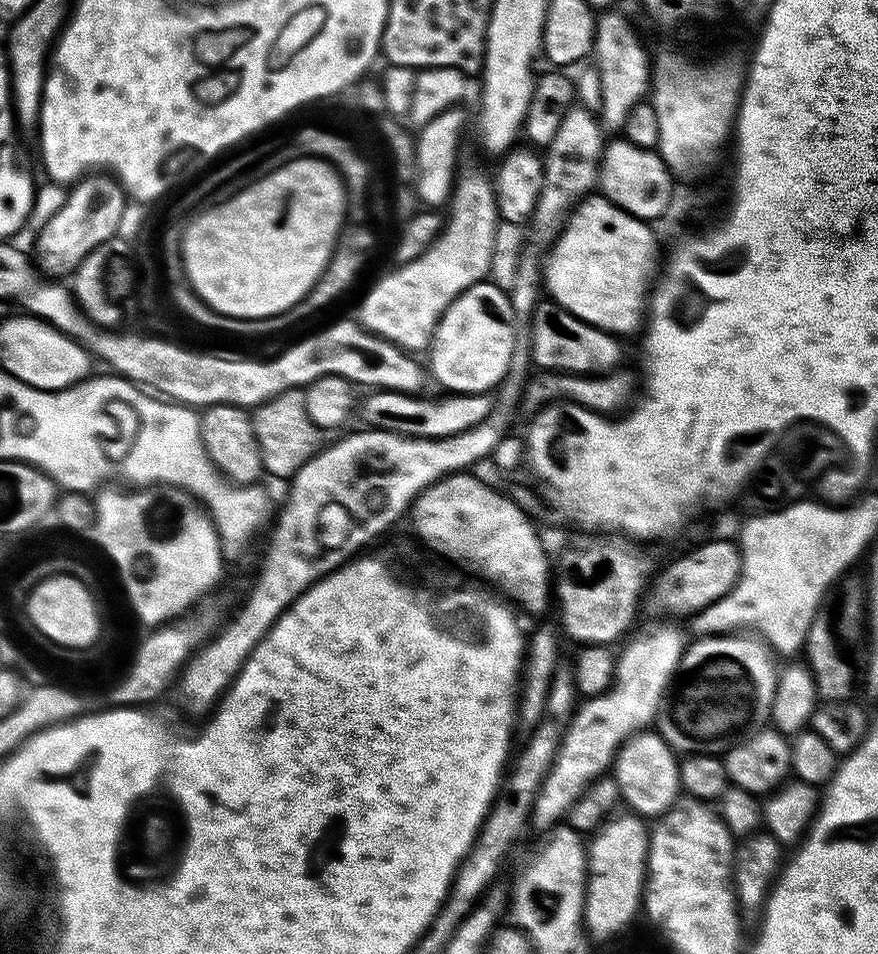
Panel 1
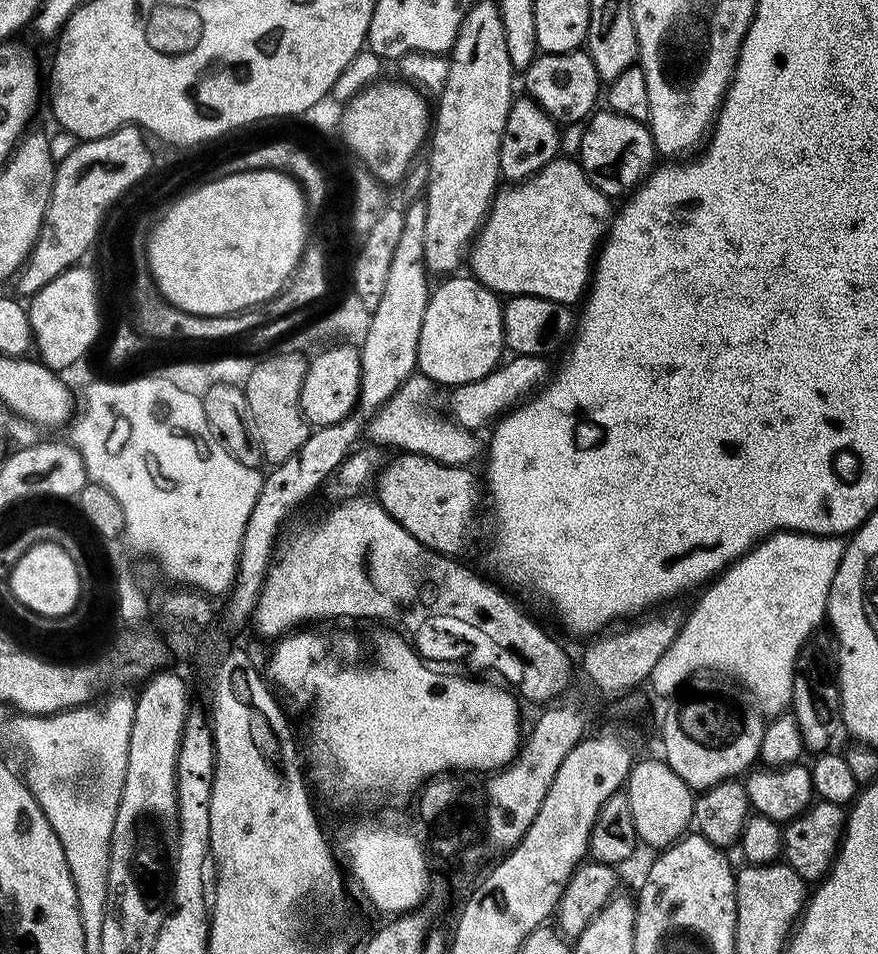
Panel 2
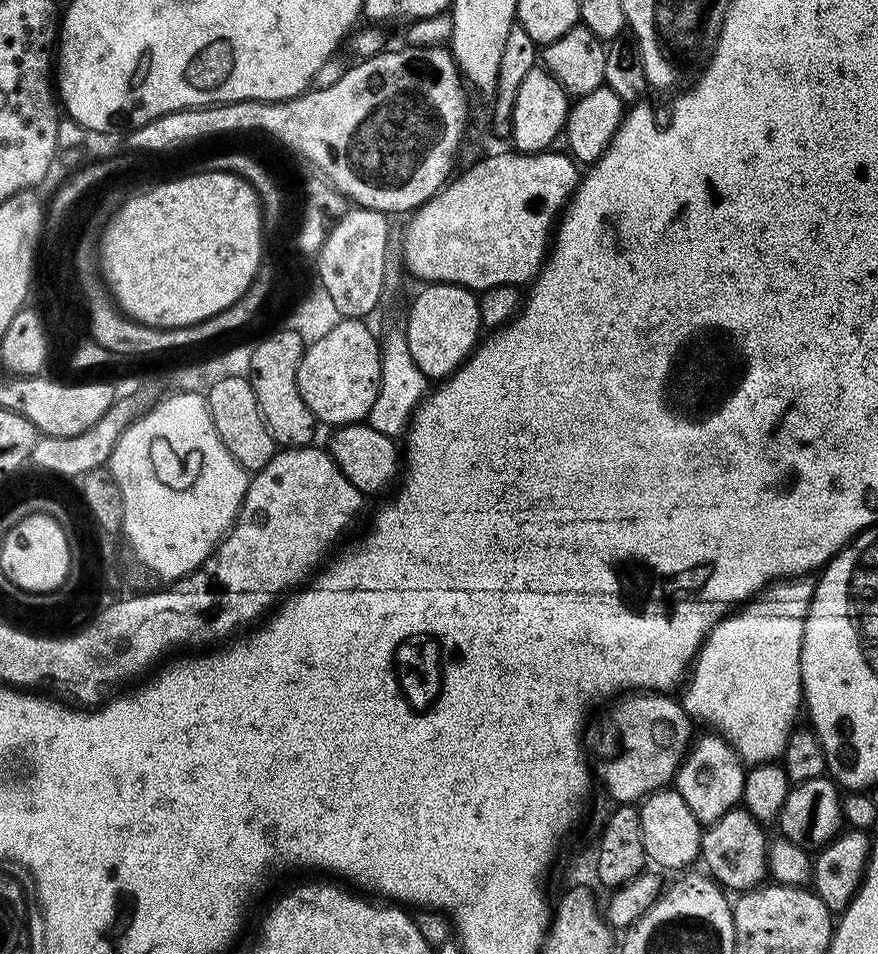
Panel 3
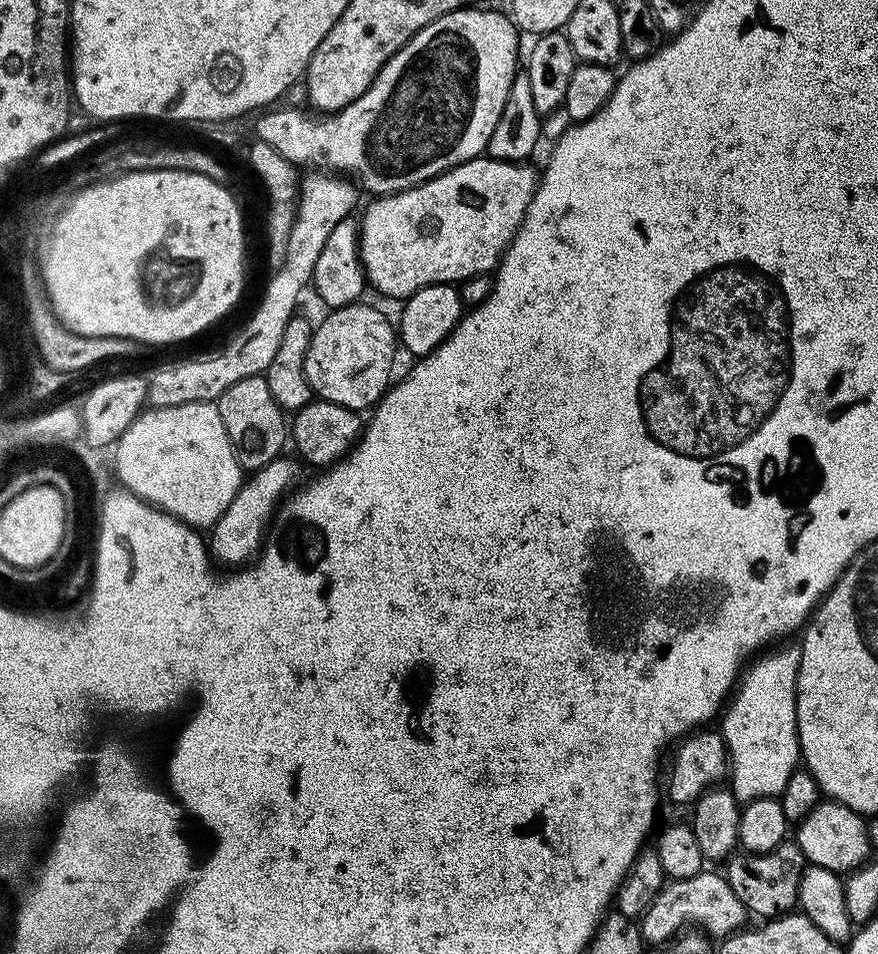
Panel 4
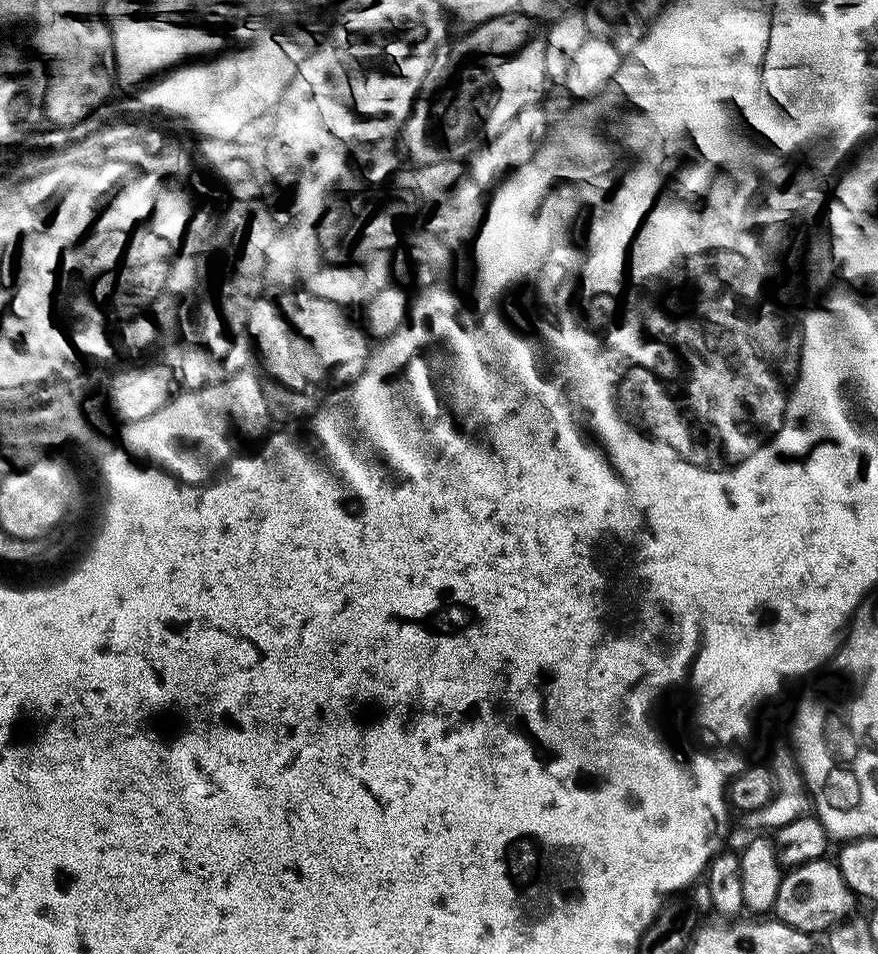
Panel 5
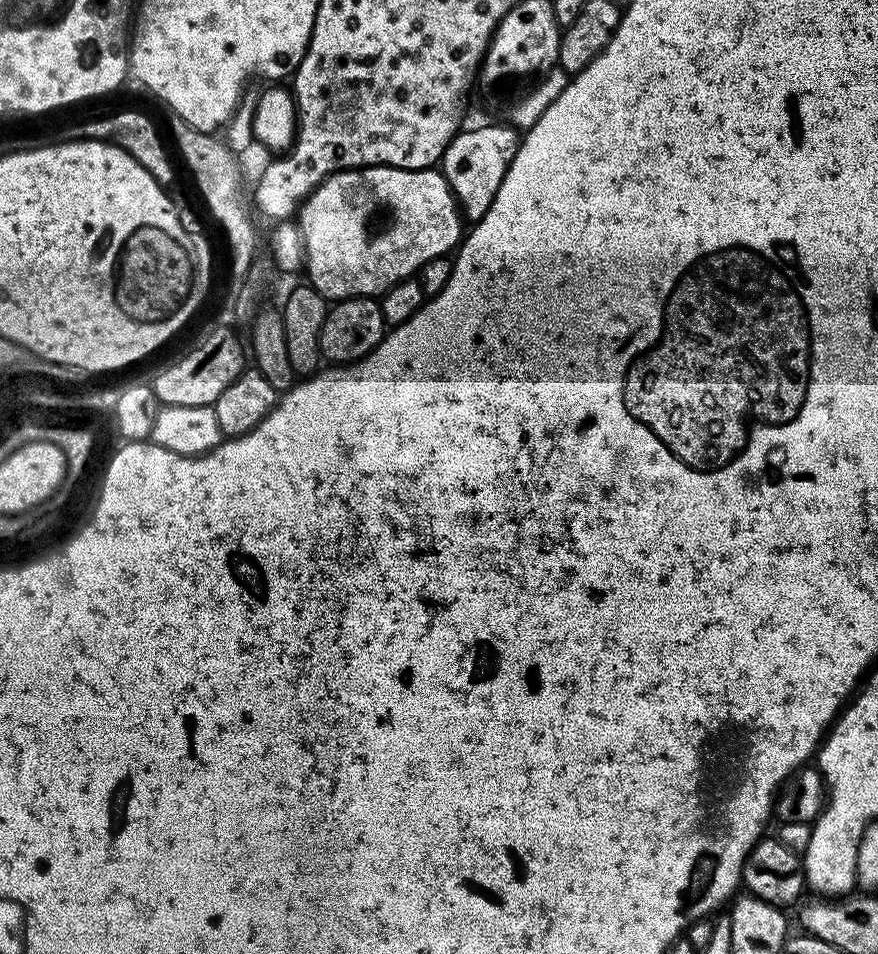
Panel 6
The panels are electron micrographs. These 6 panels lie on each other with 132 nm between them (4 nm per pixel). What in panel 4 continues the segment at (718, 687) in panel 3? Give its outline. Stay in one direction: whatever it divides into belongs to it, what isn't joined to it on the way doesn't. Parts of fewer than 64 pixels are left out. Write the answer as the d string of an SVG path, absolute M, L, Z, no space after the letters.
M796 646L780 647L773 647L764 654L769 656L761 655L743 669L723 709L719 721L721 724L718 724L730 761L730 787L741 806L756 799L779 797L802 760L796 725L796 679L800 669L800 649Z

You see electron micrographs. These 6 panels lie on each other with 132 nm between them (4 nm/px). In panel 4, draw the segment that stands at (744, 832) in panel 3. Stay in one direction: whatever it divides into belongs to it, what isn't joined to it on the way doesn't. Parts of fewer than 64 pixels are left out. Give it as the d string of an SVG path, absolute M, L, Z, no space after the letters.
M783 842L768 853L733 855L727 861L726 867L726 879L730 890L738 894L738 898L753 917L775 918L791 913L797 907L796 895L806 861L802 850L795 842Z

